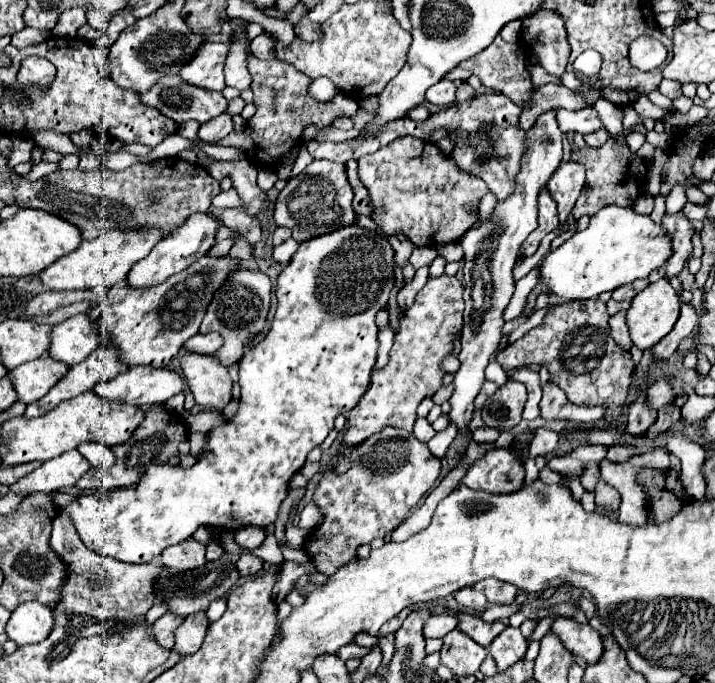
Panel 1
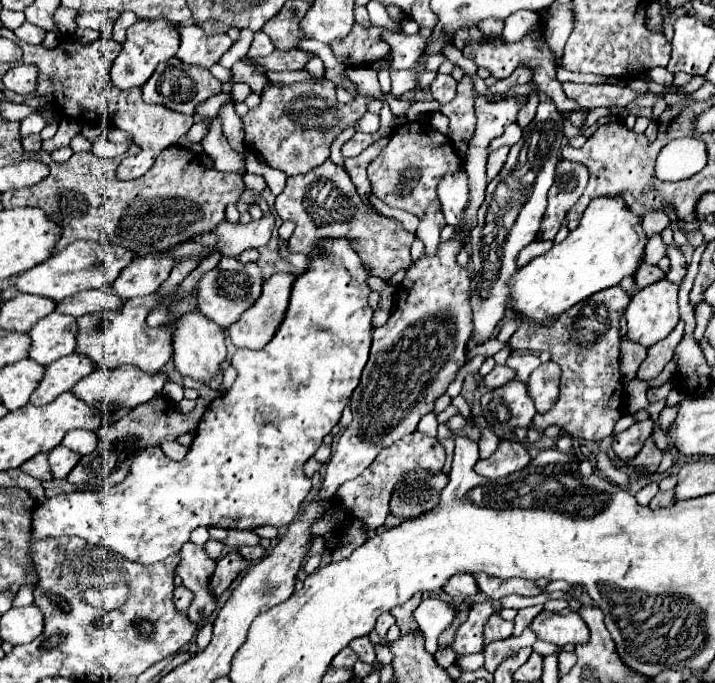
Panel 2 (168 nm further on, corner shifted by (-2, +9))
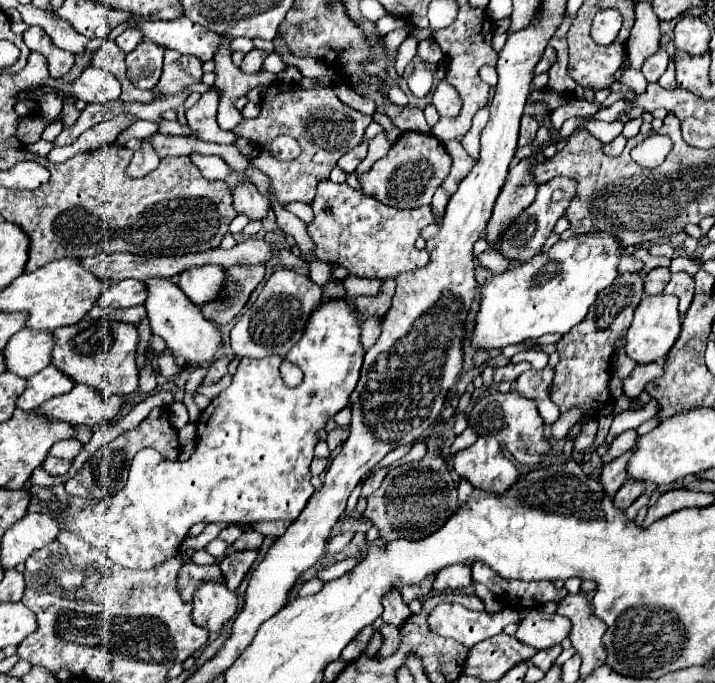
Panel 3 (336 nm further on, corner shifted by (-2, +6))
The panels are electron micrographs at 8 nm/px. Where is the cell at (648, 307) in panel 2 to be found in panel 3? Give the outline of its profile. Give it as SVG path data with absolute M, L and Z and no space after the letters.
M669 294L645 296L639 302L639 306L635 310L635 318L629 326L627 344L625 344L625 352L631 360L635 360L637 364L649 364L649 362L657 362L657 360L667 356L667 352L675 344L675 340L679 336L679 328L681 328L677 302L679 300L675 296L669 296Z

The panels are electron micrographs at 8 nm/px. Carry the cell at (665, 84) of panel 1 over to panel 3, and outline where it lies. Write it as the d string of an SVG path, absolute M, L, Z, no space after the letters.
M659 48L653 56L649 56L641 68L643 76L647 78L647 82L657 82L661 78L661 74L667 70L667 62L669 62L669 56L663 48Z

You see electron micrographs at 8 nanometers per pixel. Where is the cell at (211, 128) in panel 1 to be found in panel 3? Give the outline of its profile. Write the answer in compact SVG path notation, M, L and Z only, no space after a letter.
M239 182L231 190L233 194L233 206L237 212L247 214L251 220L263 220L267 216L267 210L271 208L267 198L259 194L253 182Z

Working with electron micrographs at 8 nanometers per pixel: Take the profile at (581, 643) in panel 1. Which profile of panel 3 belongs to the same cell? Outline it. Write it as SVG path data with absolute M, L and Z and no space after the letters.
M533 608L525 620L519 624L517 638L535 648L535 650L547 650L551 646L561 644L571 632L571 620L559 614L545 614L543 608Z

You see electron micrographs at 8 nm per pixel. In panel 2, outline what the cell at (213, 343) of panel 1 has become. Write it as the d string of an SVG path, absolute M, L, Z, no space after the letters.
M273 273L269 279L263 281L263 291L255 305L247 309L231 327L229 327L229 339L235 347L247 347L247 349L263 349L267 341L275 335L275 329L279 329L279 323L283 323L283 315L287 313L287 303L291 297L291 283L295 283L297 275L293 273Z

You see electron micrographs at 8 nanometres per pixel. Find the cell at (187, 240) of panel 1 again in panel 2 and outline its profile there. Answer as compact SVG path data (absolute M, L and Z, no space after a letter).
M159 251L129 263L121 271L119 279L115 279L113 293L121 299L133 299L157 291L159 285L169 277L169 271L173 269L173 261L165 253L167 251Z

